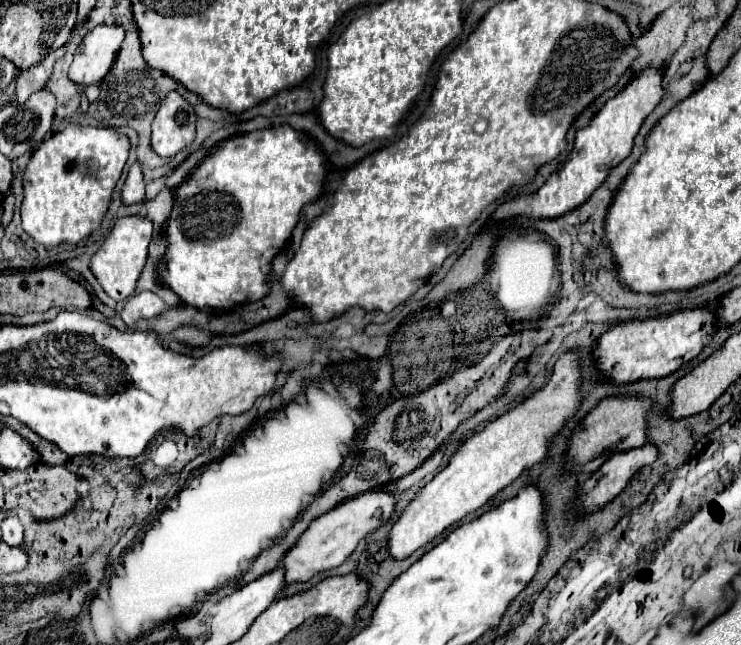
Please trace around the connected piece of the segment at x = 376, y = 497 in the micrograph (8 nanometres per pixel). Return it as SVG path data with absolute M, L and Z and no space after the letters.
M372 489L340 503L336 509L324 513L322 517L316 517L316 521L312 521L312 525L302 533L300 541L296 541L296 545L284 555L284 561L280 561L278 565L280 569L284 569L284 583L306 583L314 575L342 565L344 559L356 549L360 539L388 521L388 517L394 513L394 503L396 497L392 493Z

